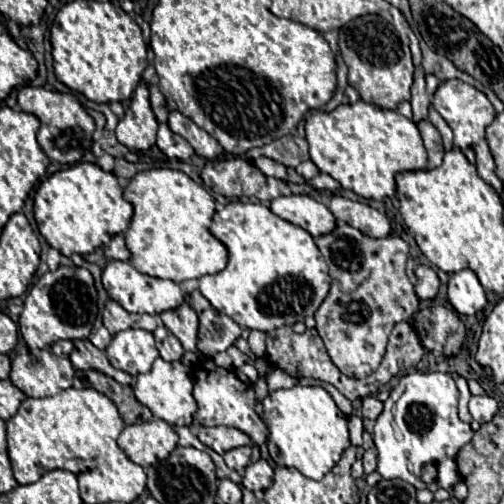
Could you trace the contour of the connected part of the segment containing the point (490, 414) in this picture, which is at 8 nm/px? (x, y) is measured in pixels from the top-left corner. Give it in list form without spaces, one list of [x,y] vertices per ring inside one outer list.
[[[482,394],[482,396],[472,396],[470,402],[468,402],[468,410],[472,414],[472,418],[476,422],[490,422],[498,410],[498,404],[494,398],[490,398],[488,394]]]

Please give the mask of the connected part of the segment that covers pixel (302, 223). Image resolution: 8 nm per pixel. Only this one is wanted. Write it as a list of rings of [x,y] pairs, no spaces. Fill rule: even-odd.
[[[308,194],[278,196],[270,202],[270,210],[280,218],[308,230],[314,238],[336,228],[336,218],[332,216],[332,212]]]

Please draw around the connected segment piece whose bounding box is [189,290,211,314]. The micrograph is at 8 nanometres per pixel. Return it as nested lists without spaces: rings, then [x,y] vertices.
[[[195,290],[189,295],[190,298],[190,304],[192,308],[197,312],[197,314],[200,314],[204,310],[211,307],[211,304],[208,302],[204,296],[198,291]]]

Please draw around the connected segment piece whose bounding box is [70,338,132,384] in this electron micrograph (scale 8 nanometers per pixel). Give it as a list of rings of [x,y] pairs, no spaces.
[[[88,338],[86,340],[76,340],[74,342],[74,352],[70,354],[70,362],[76,370],[98,370],[110,378],[114,378],[120,384],[132,384],[132,376],[128,372],[122,372],[118,368],[114,368],[104,350],[98,350]]]

